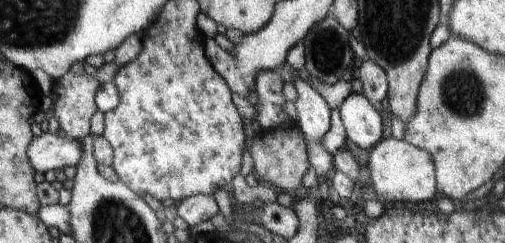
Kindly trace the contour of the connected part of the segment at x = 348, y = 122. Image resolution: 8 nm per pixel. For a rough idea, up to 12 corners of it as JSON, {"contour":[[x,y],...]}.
{"contour":[[350,94],[338,108],[346,137],[360,149],[381,141],[378,106]]}

